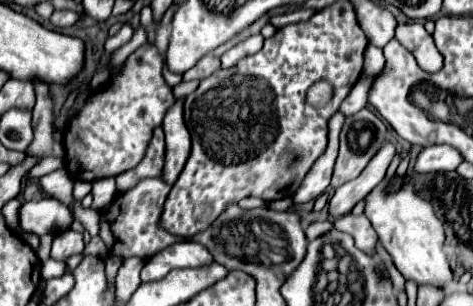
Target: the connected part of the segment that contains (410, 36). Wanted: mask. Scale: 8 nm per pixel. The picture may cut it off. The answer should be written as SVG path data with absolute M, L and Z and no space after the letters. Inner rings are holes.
M399 23L395 39L417 57L417 63L425 67L425 71L435 73L443 65L443 57L435 49L431 35L423 29L423 23Z

